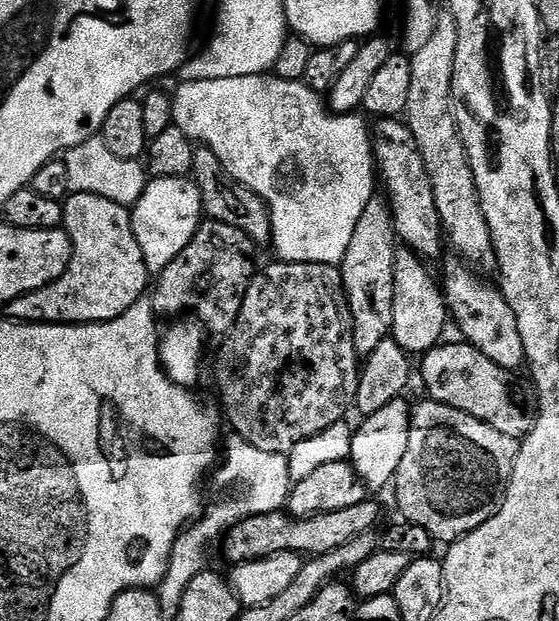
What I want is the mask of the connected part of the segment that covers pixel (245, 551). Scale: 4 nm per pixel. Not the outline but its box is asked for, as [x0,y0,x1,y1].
[221,500,379,567]

